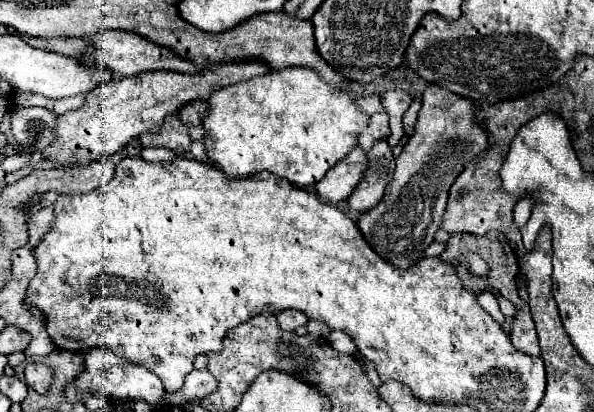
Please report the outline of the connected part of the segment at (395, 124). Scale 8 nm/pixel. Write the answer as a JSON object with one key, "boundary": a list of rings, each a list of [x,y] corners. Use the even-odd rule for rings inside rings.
{"boundary":[[[400,89],[386,91],[382,95],[382,107],[390,115],[390,135],[386,139],[386,143],[390,147],[396,147],[398,141],[402,139],[402,135],[404,135],[402,117],[404,117],[406,109],[410,107],[410,103],[412,103],[412,97],[406,91],[400,91]]]}

